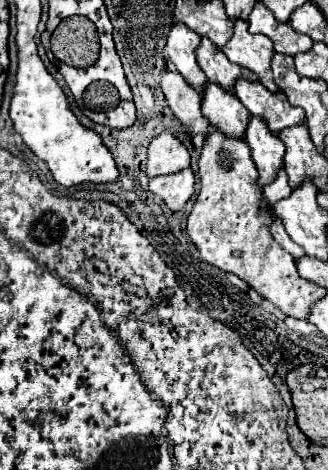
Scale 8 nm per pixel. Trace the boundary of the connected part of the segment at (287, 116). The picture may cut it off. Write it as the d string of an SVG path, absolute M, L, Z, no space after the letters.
M239 78L239 84L235 84L235 96L241 100L241 104L249 110L251 116L263 118L273 134L305 122L303 108L293 108L283 92L273 94L259 82L253 84Z

